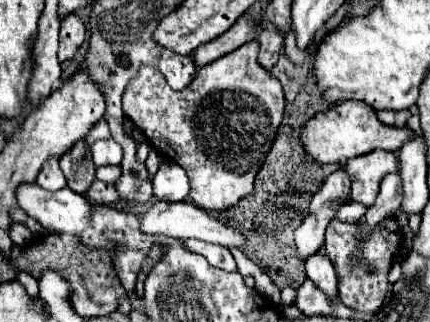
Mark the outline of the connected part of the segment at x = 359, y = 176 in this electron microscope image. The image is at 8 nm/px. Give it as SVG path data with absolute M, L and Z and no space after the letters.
M374 151L360 155L358 159L350 159L344 171L352 181L352 193L350 193L352 201L364 203L364 207L374 205L380 179L386 173L394 171L396 165L398 165L398 157L396 153L390 151Z

